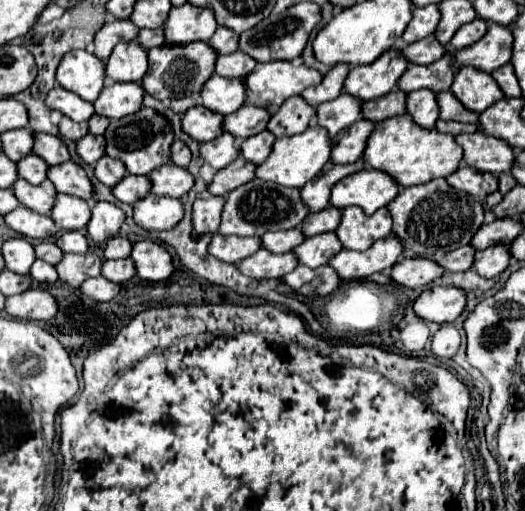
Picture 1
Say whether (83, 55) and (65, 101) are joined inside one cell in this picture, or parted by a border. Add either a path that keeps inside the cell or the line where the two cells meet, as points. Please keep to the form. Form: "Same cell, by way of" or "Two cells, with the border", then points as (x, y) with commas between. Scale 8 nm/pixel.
Two cells, with the border (57, 84), (78, 94), (83, 100), (94, 103)

